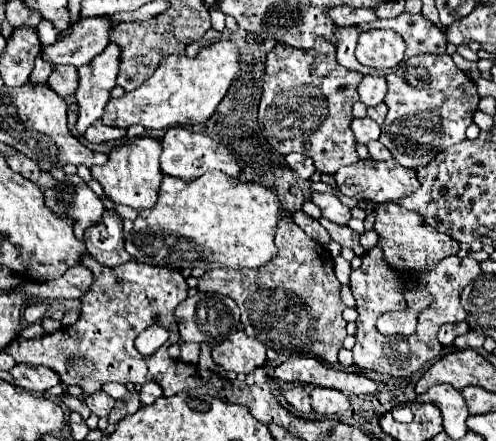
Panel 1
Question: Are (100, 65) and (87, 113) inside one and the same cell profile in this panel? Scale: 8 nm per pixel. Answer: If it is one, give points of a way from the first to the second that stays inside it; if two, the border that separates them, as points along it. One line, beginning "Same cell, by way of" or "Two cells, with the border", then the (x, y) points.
Same cell, by way of (95, 90)

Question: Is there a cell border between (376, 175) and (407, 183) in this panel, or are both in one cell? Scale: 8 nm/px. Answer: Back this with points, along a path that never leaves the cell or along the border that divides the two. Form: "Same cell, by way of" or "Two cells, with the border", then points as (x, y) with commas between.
Same cell, by way of (384, 176), (395, 174)

